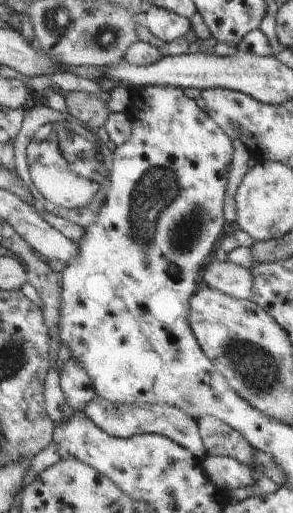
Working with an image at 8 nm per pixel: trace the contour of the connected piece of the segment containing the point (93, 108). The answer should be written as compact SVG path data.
M83 91L67 92L65 96L69 113L83 123L83 126L90 130L97 130L103 127L108 120L110 110L106 103L101 102L94 93Z

